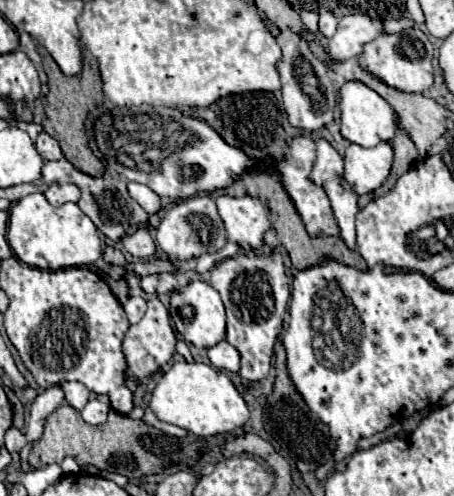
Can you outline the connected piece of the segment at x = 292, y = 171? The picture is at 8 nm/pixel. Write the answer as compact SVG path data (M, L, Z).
M295 137L293 139L293 145L287 149L287 155L281 163L277 163L277 171L281 173L283 177L283 185L297 209L297 213L301 215L309 235L339 235L339 227L337 227L337 221L333 217L333 211L331 211L331 205L329 205L329 199L325 195L325 191L311 183L309 179L309 173L311 173L311 167L313 167L313 161L315 161L315 143L311 141L311 137Z

